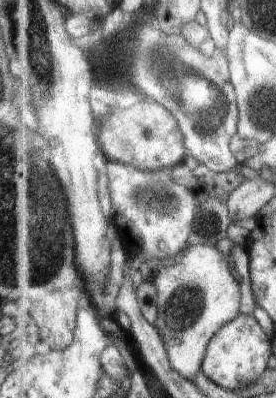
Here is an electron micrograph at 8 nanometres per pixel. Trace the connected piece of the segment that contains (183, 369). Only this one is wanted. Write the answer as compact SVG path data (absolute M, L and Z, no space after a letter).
M217 244L191 245L181 262L163 268L158 264L159 270L152 277L160 291L160 318L156 326L167 344L171 366L183 378L199 378L215 336L241 316L243 290L232 266L231 258Z

